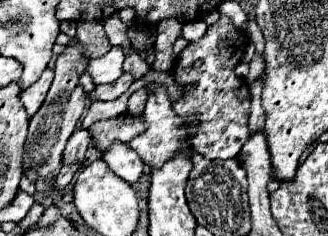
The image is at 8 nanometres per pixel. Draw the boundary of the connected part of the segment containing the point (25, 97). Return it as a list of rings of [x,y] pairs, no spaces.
[[[47,67],[43,71],[43,75],[39,77],[39,81],[35,81],[33,85],[29,85],[29,87],[25,87],[21,91],[21,101],[23,101],[29,117],[33,117],[33,113],[37,113],[37,109],[43,105],[45,95],[47,95],[47,91],[51,87],[51,81],[53,81],[53,69]]]

